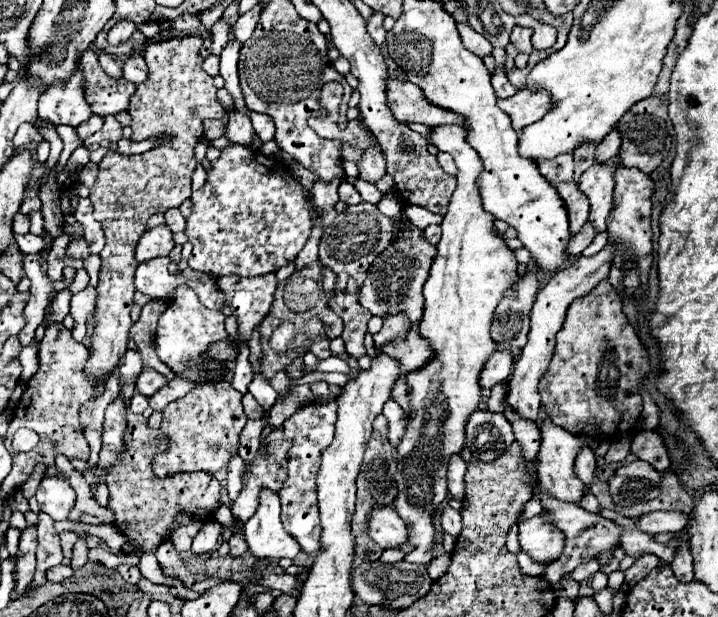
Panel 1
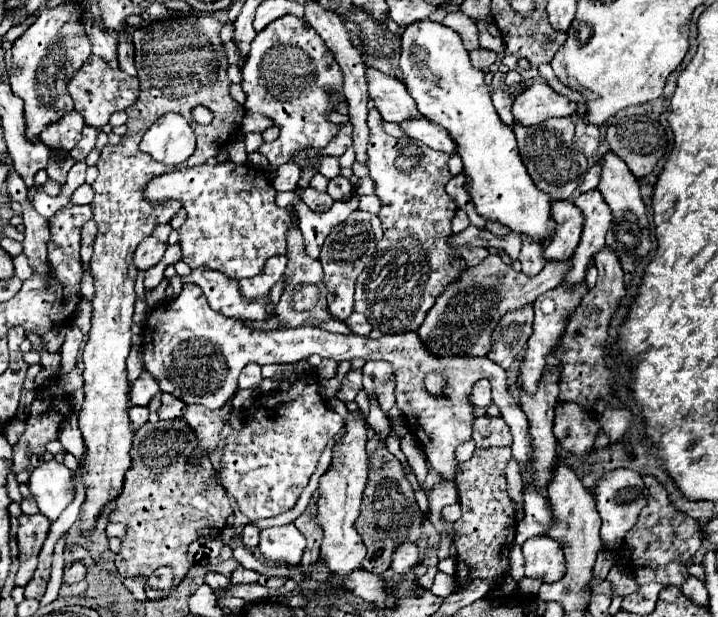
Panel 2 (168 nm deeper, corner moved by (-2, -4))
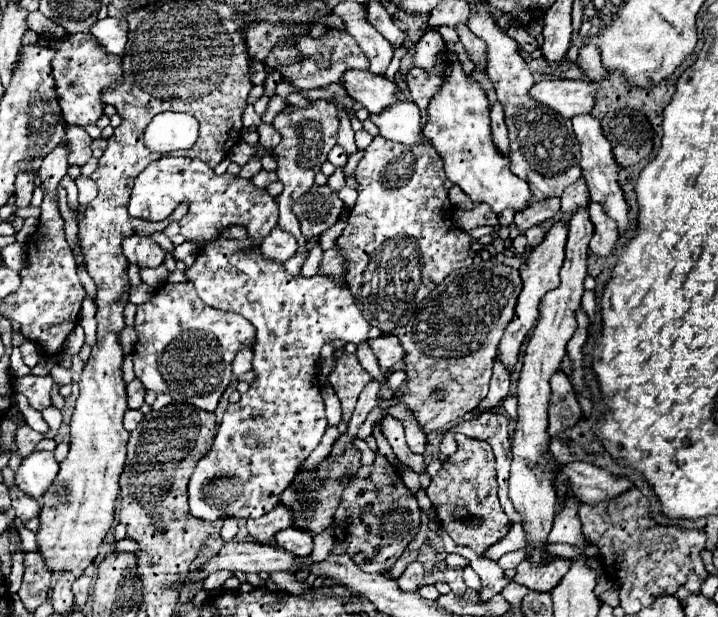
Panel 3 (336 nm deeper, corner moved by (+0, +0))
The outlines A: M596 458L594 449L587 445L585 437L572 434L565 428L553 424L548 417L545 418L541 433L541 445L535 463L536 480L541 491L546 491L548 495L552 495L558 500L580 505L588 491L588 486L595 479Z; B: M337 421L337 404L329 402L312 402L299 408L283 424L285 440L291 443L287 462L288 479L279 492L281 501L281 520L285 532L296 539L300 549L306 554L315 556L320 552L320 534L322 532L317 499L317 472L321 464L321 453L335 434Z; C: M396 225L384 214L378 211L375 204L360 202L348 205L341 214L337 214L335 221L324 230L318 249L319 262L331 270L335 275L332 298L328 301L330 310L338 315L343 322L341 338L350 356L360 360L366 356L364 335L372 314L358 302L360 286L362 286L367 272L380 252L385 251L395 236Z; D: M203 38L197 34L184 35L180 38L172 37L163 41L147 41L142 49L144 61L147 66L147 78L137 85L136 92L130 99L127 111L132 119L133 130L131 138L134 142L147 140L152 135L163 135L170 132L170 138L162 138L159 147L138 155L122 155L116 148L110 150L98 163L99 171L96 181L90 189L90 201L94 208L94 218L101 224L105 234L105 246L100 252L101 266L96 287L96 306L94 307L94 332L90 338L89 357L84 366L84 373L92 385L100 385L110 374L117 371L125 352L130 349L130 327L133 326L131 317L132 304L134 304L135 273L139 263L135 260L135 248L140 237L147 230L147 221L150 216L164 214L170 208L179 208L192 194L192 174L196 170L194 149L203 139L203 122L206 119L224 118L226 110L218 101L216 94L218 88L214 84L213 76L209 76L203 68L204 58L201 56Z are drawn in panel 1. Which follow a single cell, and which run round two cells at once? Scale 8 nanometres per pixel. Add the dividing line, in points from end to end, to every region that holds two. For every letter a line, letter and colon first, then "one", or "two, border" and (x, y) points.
A: two, border (586, 445), (575, 455), (573, 471), (588, 485)
B: one
C: one
D: one

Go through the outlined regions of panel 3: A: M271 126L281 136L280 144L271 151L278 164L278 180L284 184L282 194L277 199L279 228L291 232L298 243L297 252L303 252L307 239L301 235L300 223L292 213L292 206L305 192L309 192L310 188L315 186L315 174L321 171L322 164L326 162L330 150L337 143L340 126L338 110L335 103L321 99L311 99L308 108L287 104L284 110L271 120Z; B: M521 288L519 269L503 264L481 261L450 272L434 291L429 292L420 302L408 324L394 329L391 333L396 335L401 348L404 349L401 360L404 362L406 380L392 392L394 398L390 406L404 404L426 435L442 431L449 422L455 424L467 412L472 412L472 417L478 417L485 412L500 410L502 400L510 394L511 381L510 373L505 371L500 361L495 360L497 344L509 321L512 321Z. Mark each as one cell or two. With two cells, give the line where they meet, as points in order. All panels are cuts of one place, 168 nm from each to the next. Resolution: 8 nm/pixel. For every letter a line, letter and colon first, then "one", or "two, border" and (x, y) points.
A: one
B: two, border (495, 360), (492, 366), (488, 391), (472, 412)

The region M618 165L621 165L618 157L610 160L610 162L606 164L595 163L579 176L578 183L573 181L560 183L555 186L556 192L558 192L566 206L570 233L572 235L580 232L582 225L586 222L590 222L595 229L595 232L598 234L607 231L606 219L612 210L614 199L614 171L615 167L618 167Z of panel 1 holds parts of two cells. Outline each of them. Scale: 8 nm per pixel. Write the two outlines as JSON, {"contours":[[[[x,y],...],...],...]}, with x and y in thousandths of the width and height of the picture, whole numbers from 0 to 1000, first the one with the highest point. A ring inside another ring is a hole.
{"contours":[[[[862,256],[844,266],[825,266],[806,285],[805,301],[822,329],[820,360],[829,376],[845,374],[844,355],[854,335],[855,277],[865,267]]],[[[801,293],[780,297],[773,301],[773,308],[788,334],[794,378],[801,381],[808,376],[813,361],[820,360],[822,329],[819,319],[809,311]]]]}

